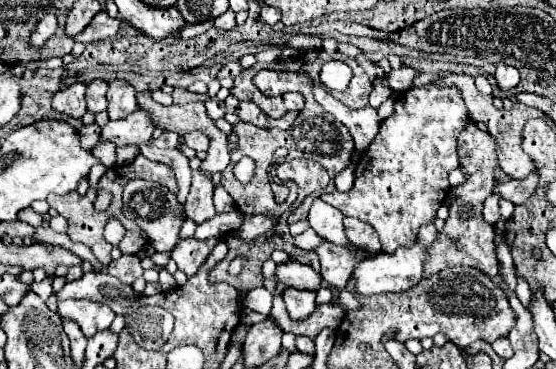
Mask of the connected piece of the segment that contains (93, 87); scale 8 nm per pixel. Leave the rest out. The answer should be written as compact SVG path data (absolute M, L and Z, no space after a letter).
M95 79L87 85L85 91L85 101L87 101L87 111L89 113L99 113L105 111L105 91L107 91L107 83L101 79Z

